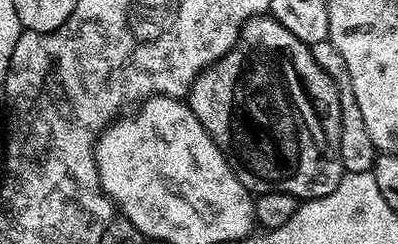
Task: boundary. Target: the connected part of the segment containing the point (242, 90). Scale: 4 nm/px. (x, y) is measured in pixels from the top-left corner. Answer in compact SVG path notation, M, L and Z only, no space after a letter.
M253 16L240 30L228 54L205 68L190 88L190 108L220 146L228 166L251 193L283 192L299 201L332 194L344 175L340 162L340 100L328 74L316 66L310 45L284 30L273 16Z

